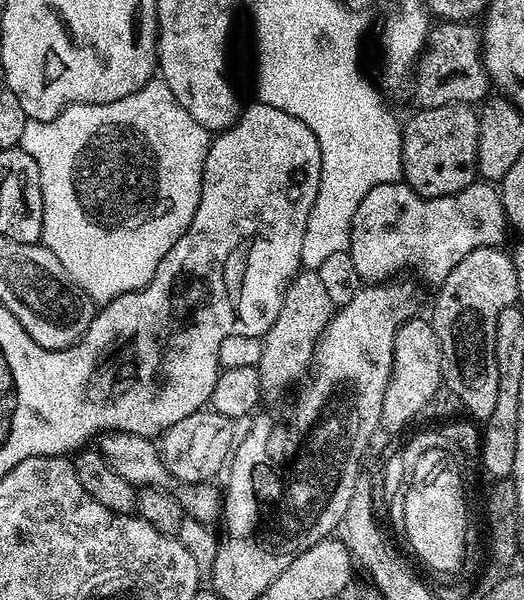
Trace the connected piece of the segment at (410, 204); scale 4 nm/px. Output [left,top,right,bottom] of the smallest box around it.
[348,181,507,285]

